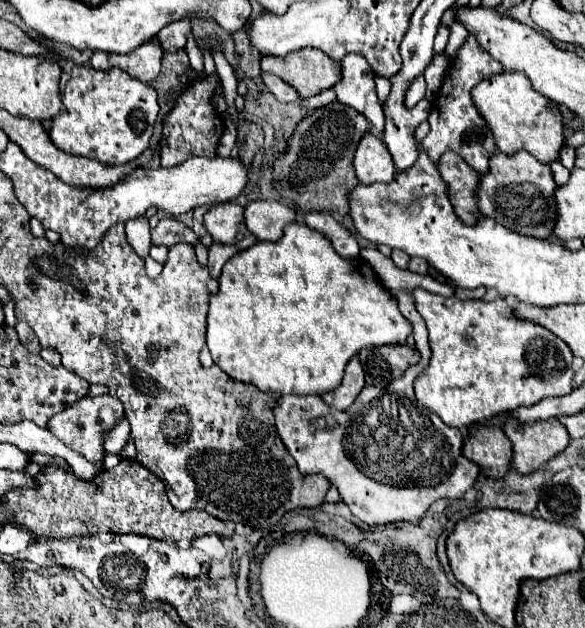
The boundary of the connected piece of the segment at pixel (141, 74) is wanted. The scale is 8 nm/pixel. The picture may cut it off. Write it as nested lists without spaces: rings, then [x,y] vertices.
[[[155,37],[149,43],[145,43],[145,47],[139,47],[139,51],[133,51],[133,55],[105,55],[103,51],[97,51],[91,57],[91,67],[101,71],[119,67],[125,73],[133,75],[135,79],[151,83],[159,75],[161,57],[163,57],[163,47]]]

